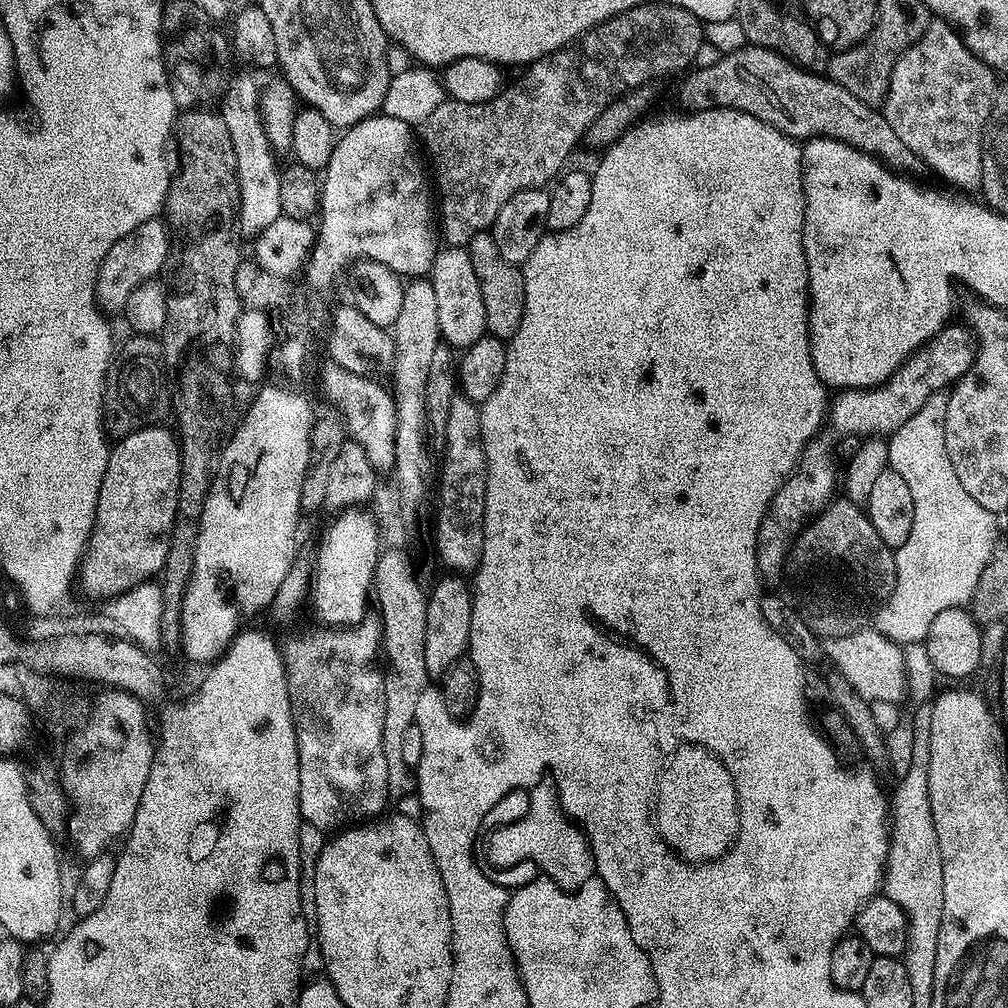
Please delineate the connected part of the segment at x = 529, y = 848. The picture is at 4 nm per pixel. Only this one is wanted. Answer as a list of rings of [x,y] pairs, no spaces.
[[[552,780],[529,789],[527,797],[528,820],[524,820],[524,824],[517,821],[516,828],[505,826],[504,832],[497,832],[492,837],[492,844],[489,844],[492,864],[512,864],[512,860],[526,860],[530,866],[540,869],[537,871],[549,877],[560,889],[566,892],[576,890],[596,872],[591,841],[563,807],[558,806],[562,798],[558,786]]]

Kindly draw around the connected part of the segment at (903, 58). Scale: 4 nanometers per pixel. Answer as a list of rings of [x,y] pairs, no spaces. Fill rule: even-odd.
[[[939,18],[929,19],[926,30],[922,34],[922,38],[916,44],[910,45],[898,58],[898,62],[894,66],[894,70],[890,74],[890,86],[888,93],[882,105],[882,118],[886,122],[890,122],[891,128],[896,131],[898,138],[902,138],[902,142],[906,142],[906,146],[910,146],[910,150],[919,159],[923,160],[929,169],[933,168],[938,175],[944,180],[949,180],[956,188],[965,188],[968,192],[976,192],[982,182],[982,150],[980,149],[980,137],[984,134],[984,127],[988,125],[990,118],[990,110],[992,109],[992,97],[996,95],[998,87],[997,73],[993,72],[987,64],[981,62],[969,48],[964,45],[964,39],[961,38],[959,32],[952,25]]]

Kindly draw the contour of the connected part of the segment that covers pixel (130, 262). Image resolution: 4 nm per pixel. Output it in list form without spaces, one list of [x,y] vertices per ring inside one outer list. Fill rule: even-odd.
[[[157,218],[142,222],[142,226],[130,230],[126,238],[118,238],[118,242],[110,246],[110,254],[106,254],[96,275],[96,302],[102,313],[123,313],[126,298],[130,298],[130,294],[134,294],[142,282],[155,280],[163,273],[169,243],[170,233],[165,221]]]

